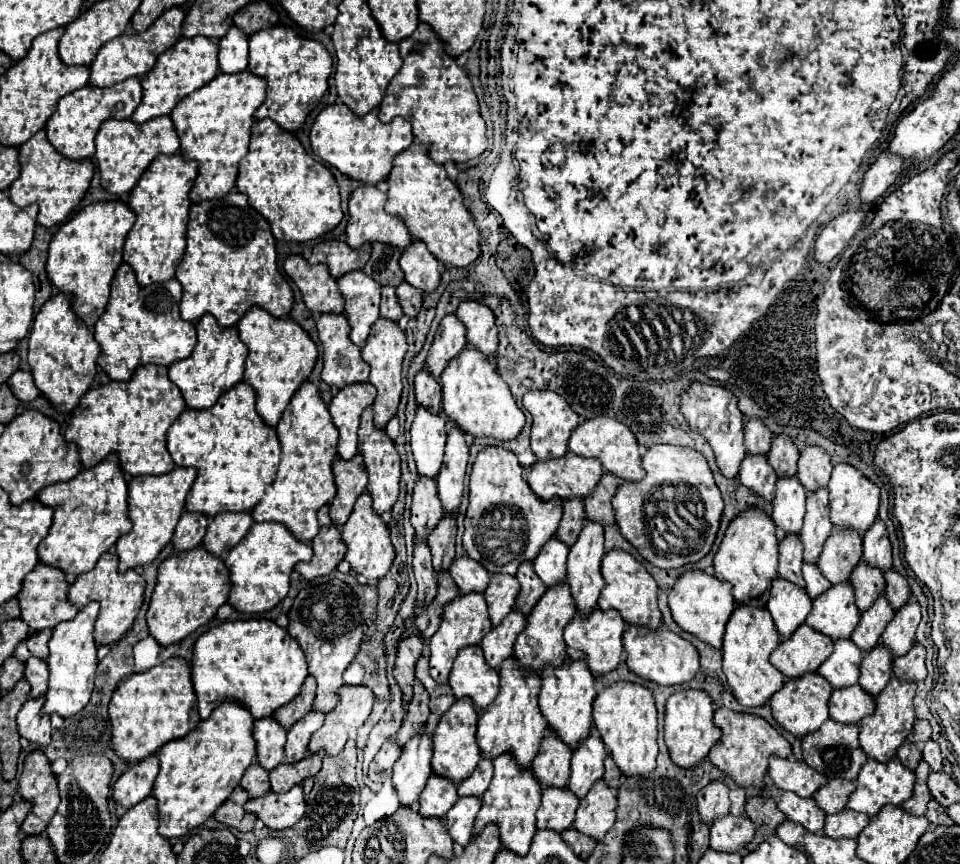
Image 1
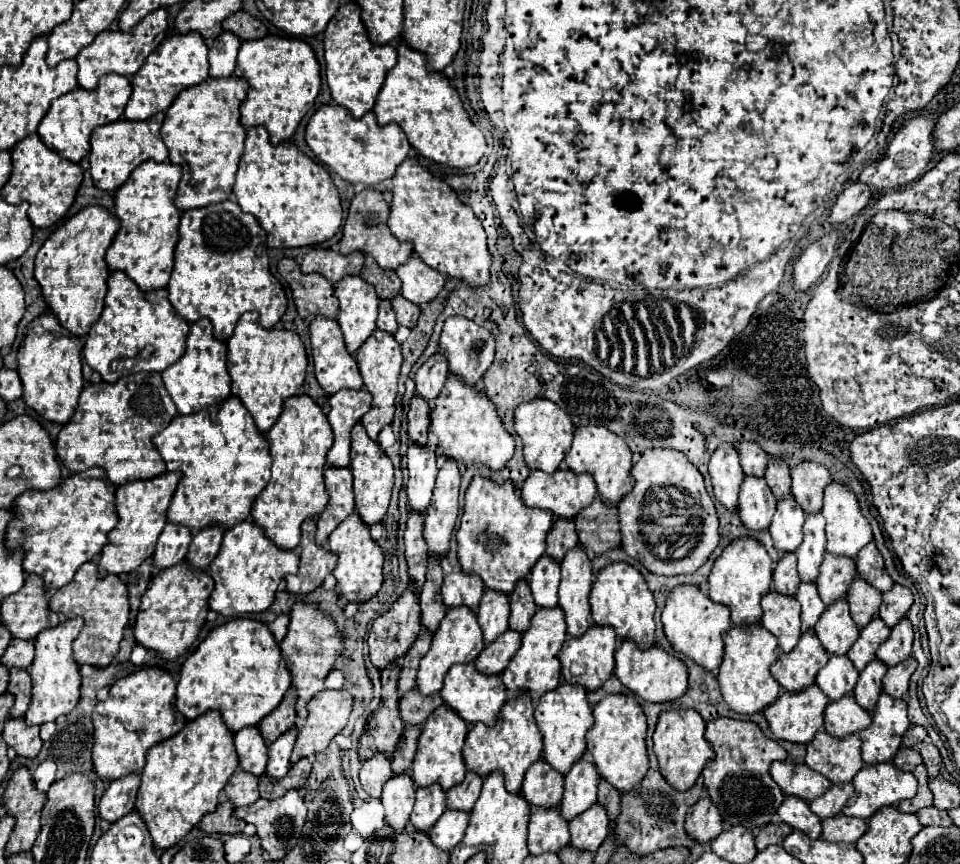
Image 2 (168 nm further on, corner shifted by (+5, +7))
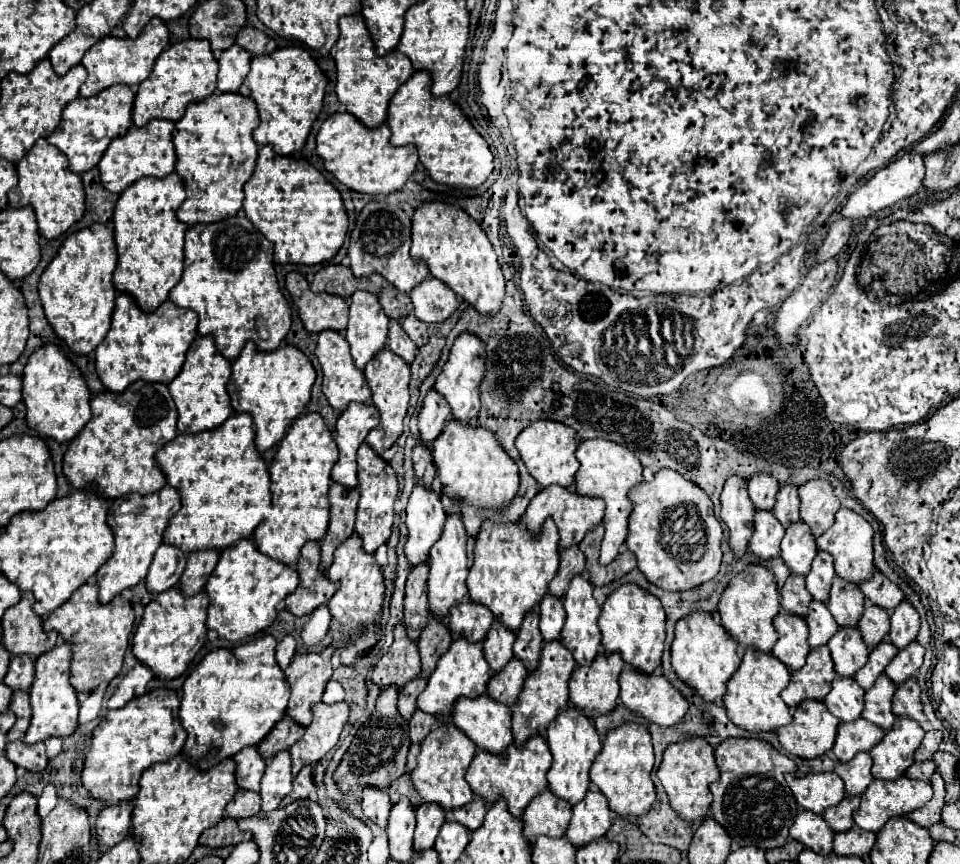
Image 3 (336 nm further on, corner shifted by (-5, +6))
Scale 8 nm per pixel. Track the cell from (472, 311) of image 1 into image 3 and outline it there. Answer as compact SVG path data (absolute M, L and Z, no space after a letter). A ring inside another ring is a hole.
M462 334L458 336L458 340L454 342L452 350L450 350L450 360L446 362L442 374L436 378L434 390L448 402L450 406L450 418L456 420L458 424L470 424L472 418L476 418L478 410L480 410L480 394L478 394L478 382L482 380L484 374L484 346L482 342L478 342L478 338L474 338L472 334Z

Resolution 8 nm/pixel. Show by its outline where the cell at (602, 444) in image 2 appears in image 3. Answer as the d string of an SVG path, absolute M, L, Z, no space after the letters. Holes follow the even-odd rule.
M582 440L576 450L576 458L580 462L580 470L576 474L576 494L580 496L592 496L602 498L606 502L606 514L604 514L604 540L600 550L600 566L608 566L614 562L614 558L620 554L620 548L624 546L626 534L628 534L628 516L630 516L630 500L628 490L642 482L642 464L640 460L626 450L624 446L618 446L616 442L606 440Z

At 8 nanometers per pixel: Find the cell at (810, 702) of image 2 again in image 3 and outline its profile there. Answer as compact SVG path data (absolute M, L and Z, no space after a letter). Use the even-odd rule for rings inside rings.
M802 702L794 712L792 724L778 730L778 740L792 756L820 758L832 750L838 724L838 718L826 710L824 702Z

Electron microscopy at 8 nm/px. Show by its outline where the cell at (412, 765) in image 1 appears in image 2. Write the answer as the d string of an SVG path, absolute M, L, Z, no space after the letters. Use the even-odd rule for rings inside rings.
M410 773L392 775L384 783L382 803L384 803L384 809L386 809L386 821L396 831L404 829L404 825L406 825L410 813L412 813L414 793L416 793L416 783L414 783Z

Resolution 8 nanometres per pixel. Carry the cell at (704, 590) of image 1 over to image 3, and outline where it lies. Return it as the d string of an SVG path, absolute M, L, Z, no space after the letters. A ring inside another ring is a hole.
M690 614L690 618L678 620L678 624L676 624L676 638L672 642L670 660L672 660L672 668L678 676L678 680L688 684L704 702L722 702L724 692L726 692L726 682L732 678L732 674L740 666L740 650L738 650L738 644L726 636L720 622L716 622L716 618L712 614Z

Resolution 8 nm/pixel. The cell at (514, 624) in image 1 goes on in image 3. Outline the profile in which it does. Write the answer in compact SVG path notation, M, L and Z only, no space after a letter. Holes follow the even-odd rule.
M512 658L510 666L506 666L506 670L502 670L502 674L496 674L494 678L490 678L488 696L492 700L502 702L508 708L512 708L522 692L526 676L528 674L526 674L526 670L522 670L522 662Z

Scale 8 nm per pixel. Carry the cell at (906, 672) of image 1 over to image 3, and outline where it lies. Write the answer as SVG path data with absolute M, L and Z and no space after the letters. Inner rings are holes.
M914 678L906 682L906 686L898 686L892 702L892 712L900 718L914 718L920 726L926 726L926 716L920 700L920 686Z

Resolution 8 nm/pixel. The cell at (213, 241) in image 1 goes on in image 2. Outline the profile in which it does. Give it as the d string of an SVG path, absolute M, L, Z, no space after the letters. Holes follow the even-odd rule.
M234 199L212 203L200 209L188 209L182 213L180 241L174 251L174 271L168 281L168 293L172 307L182 319L194 323L200 317L208 317L214 325L214 335L220 341L226 341L232 335L238 319L246 311L256 311L260 315L262 327L274 327L286 311L284 287L270 273L266 233L260 227L260 221L254 215L244 213Z

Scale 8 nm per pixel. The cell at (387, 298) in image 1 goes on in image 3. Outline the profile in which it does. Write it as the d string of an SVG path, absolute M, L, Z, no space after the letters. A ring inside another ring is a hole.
M390 322L390 334L388 334L388 348L400 356L406 364L412 364L414 356L416 356L416 346L414 342L410 342L410 338L406 338L406 332L402 330L400 322Z

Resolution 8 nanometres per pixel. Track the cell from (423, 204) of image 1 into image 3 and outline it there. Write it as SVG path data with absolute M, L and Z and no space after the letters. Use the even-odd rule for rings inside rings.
M442 202L418 206L412 218L410 256L418 262L426 262L430 274L450 286L454 294L470 304L478 314L492 316L500 310L506 292L500 264L496 262L494 248L484 230L464 210Z

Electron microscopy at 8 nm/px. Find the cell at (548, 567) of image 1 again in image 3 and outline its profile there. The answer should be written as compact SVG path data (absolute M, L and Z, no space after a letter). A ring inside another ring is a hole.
M548 594L544 602L540 604L540 634L542 634L544 644L560 638L564 618L566 618L566 612L564 612L562 600L552 598L552 594Z

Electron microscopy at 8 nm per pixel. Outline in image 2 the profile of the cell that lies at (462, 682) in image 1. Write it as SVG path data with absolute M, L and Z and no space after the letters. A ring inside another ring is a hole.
M458 663L458 665L452 665L452 669L448 671L448 677L444 679L444 687L440 689L440 695L448 707L452 707L460 717L464 717L464 721L470 721L470 723L482 721L486 725L492 725L508 693L500 675L480 673L474 663L466 663L466 665Z

